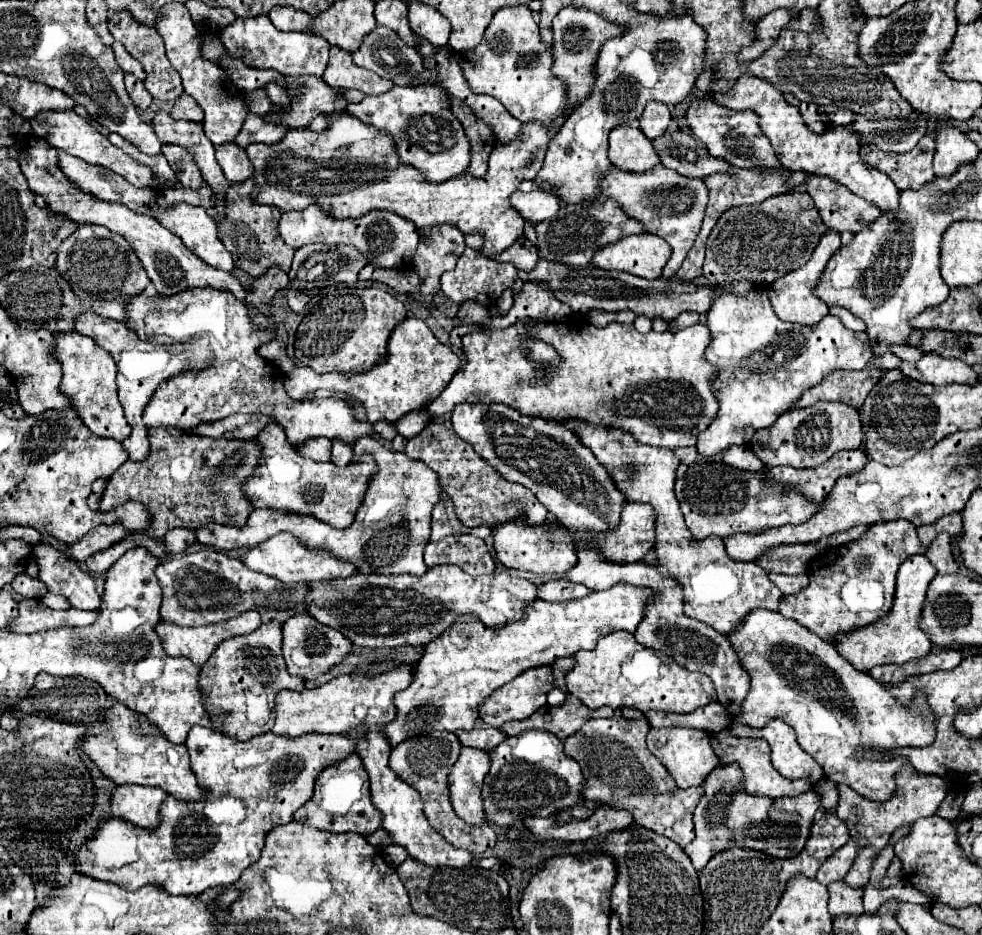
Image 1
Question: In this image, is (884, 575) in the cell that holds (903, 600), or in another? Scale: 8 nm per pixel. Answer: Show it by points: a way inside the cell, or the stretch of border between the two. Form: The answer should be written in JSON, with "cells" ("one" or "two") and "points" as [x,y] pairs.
{"cells":"two","points":[[857,630],[876,624],[879,620],[883,620],[884,617],[888,616],[894,602],[896,579],[900,565],[912,555],[925,554]]}

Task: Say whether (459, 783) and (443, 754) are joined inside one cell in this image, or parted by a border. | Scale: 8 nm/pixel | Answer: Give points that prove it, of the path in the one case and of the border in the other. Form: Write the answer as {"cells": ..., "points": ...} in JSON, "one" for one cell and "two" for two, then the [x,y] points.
{"cells":"two","points":[[463,746],[458,760],[452,765],[448,775],[450,801],[458,817],[466,821],[466,823],[472,825],[487,824]]}

